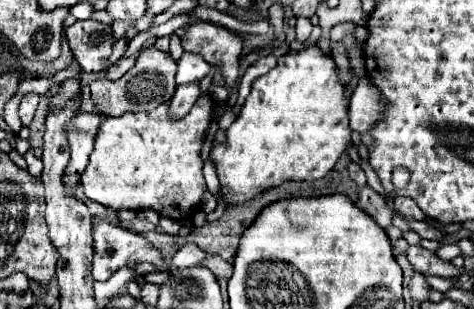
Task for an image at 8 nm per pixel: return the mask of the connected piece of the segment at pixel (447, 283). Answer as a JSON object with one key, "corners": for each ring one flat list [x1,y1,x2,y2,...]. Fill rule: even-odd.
{"corners":[[426,277,428,279,428,285,432,287,432,289,438,289,438,291,442,291,442,293,446,293,448,289,452,289,452,285,456,283,454,279,444,279,444,277]]}

